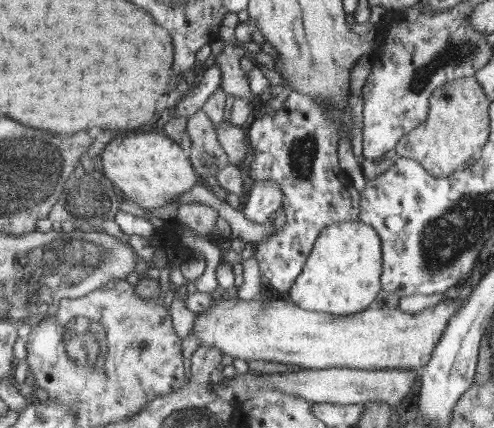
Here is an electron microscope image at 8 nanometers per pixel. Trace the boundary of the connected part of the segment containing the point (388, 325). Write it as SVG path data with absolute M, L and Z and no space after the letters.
M465 295L450 297L450 301L441 300L413 313L403 312L399 307L395 309L381 308L373 305L363 312L351 315L335 315L331 313L309 311L301 308L285 296L273 300L259 300L258 298L244 301L239 299L219 300L215 297L213 306L198 314L194 320L192 331L200 340L200 345L215 347L223 355L244 361L271 361L271 363L285 363L302 367L303 370L325 370L332 368L348 368L359 370L389 370L413 369L423 370L431 361L431 352L447 327L453 312L459 308Z

